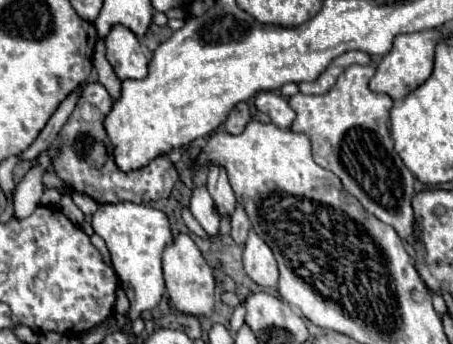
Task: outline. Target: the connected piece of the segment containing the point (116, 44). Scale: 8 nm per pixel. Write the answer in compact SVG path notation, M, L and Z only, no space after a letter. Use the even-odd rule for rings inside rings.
M114 25L106 41L108 63L120 81L144 79L148 75L148 55L142 53L138 37L122 25Z

